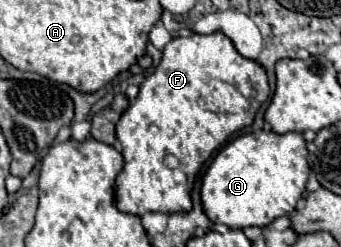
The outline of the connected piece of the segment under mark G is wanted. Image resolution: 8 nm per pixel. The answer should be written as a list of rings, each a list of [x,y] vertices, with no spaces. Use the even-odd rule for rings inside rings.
[[[254,131],[236,137],[230,141],[212,161],[208,171],[202,177],[202,205],[212,223],[224,223],[232,229],[244,229],[250,225],[266,227],[276,217],[292,215],[296,211],[298,201],[304,197],[306,181],[310,175],[308,165],[308,149],[302,133],[290,131],[284,135],[278,135],[274,131]]]

